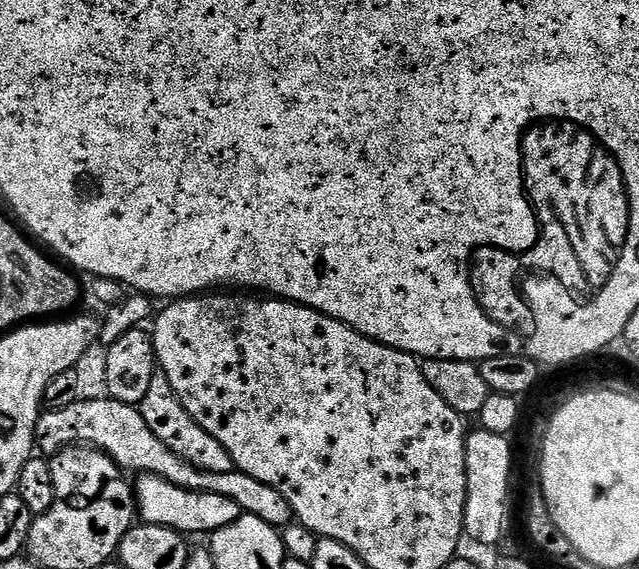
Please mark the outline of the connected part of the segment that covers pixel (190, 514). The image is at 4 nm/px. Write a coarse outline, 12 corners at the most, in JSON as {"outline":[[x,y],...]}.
{"outline":[[153,472],[133,487],[144,523],[212,535],[245,514],[227,495]]}

